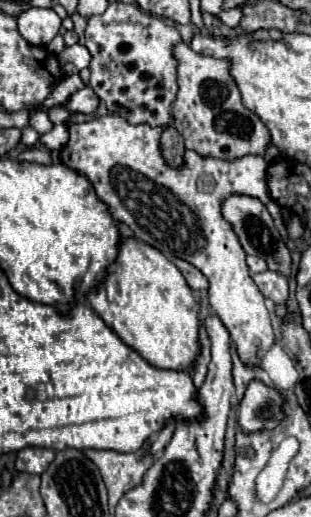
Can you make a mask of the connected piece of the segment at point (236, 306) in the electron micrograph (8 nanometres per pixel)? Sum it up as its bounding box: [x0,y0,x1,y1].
[61,114,273,364]

